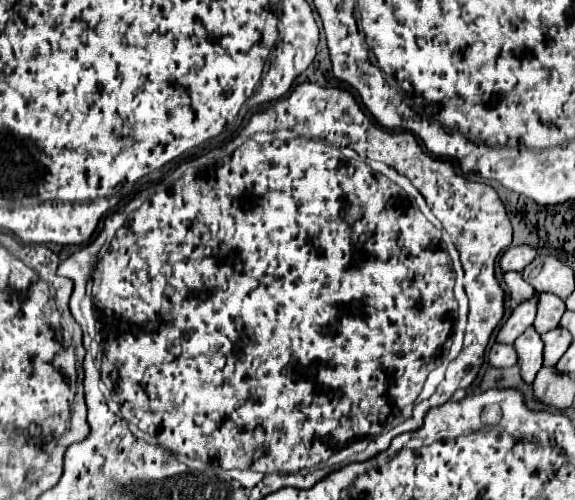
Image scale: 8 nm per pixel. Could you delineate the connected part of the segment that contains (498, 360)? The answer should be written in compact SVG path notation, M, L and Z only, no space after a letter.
M495 343L491 347L489 353L489 361L493 367L511 367L517 363L517 353L513 345L503 345L503 343Z

